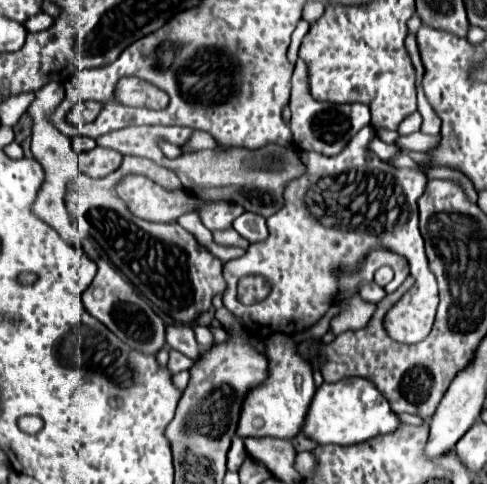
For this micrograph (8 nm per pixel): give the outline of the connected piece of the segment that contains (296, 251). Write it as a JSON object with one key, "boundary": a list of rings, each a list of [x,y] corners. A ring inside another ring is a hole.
{"boundary":[[[362,128],[362,132],[358,132],[350,140],[350,144],[332,158],[316,152],[302,152],[300,158],[306,166],[306,174],[286,184],[284,208],[268,220],[270,236],[264,242],[250,244],[242,258],[224,264],[224,278],[228,284],[224,292],[224,306],[240,320],[244,328],[248,327],[245,330],[250,334],[264,339],[274,333],[298,334],[312,328],[330,310],[330,294],[334,294],[334,286],[338,286],[338,282],[334,282],[334,270],[354,270],[354,266],[362,262],[362,254],[366,254],[366,250],[372,250],[374,246],[382,246],[382,250],[394,250],[396,254],[404,256],[410,262],[410,274],[416,278],[416,284],[410,288],[410,292],[406,292],[386,314],[386,334],[392,340],[404,344],[420,342],[430,334],[439,304],[439,291],[436,277],[428,268],[424,240],[418,230],[418,198],[424,194],[428,178],[420,168],[400,169],[382,164],[382,160],[368,150],[368,142],[374,136],[374,128]],[[250,274],[262,274],[264,278],[268,278],[272,292],[266,300],[244,306],[236,298],[236,284],[240,278]]]}

